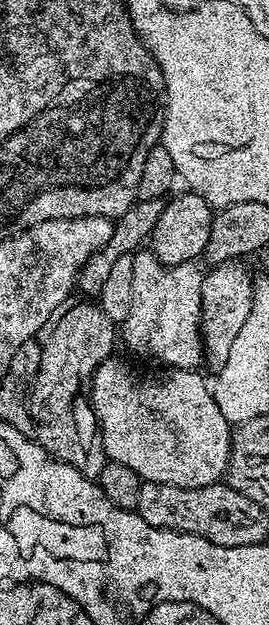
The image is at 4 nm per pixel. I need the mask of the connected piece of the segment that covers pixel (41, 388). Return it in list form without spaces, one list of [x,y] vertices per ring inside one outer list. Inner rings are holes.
[[[79,301],[83,302],[77,303],[76,306],[68,305],[58,315],[59,323],[50,327],[51,335],[42,339],[40,370],[31,386],[31,415],[35,421],[35,438],[39,445],[54,458],[60,458],[65,464],[77,468],[77,472],[81,472],[86,478],[95,480],[109,459],[103,447],[103,438],[99,434],[95,409],[91,407],[91,377],[106,358],[112,357],[114,350],[111,349],[114,348],[115,342],[117,346],[117,326],[94,301]]]

